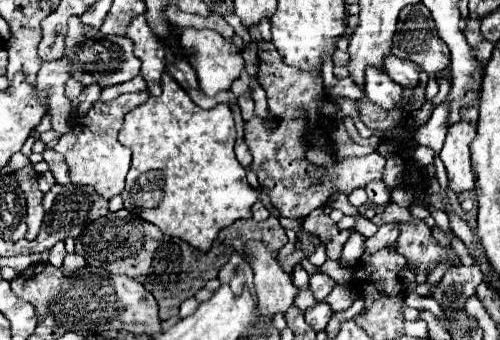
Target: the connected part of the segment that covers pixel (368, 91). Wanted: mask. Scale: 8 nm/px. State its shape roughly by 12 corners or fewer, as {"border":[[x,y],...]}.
{"border":[[381,68],[365,70],[365,96],[389,110],[401,86]]}

